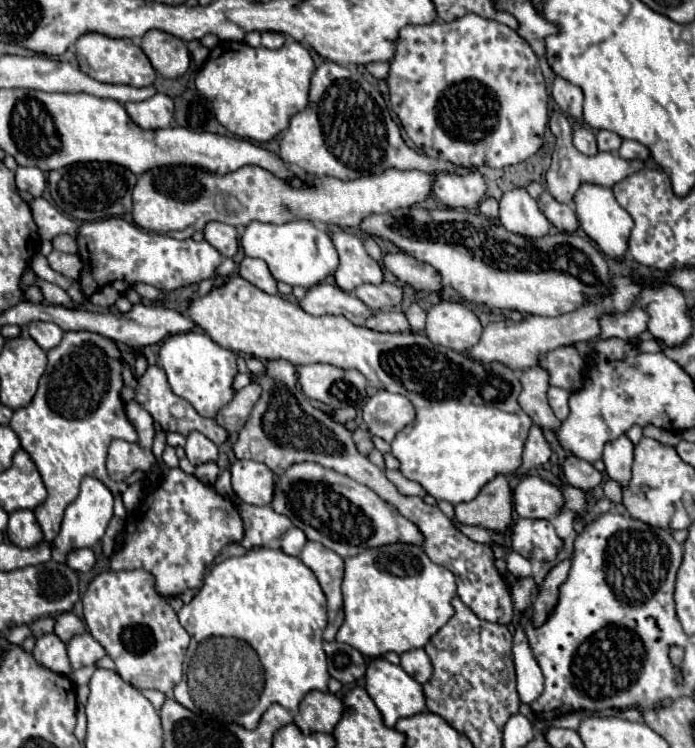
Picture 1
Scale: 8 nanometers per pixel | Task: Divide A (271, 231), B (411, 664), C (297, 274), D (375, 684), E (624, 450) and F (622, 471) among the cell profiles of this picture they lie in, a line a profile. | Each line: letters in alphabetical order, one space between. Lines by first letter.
A C
B
D
E F

